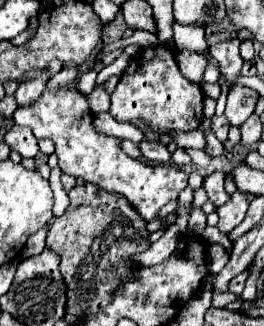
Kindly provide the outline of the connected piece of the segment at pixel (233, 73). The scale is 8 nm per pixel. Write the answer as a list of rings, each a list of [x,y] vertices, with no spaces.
[[[231,38],[231,40],[225,40],[225,42],[217,42],[209,48],[211,56],[217,58],[221,72],[225,74],[229,84],[233,84],[233,80],[239,76],[239,70],[241,70],[241,64],[243,64],[243,58],[239,56],[239,44],[241,44],[239,38]]]

